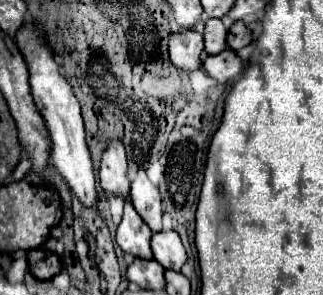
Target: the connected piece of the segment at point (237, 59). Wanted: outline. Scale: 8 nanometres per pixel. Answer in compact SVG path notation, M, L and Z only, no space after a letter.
M225 48L223 52L215 54L215 56L207 56L203 60L203 68L209 76L213 76L219 84L225 84L233 78L239 78L239 74L245 68L245 62L239 54L235 54L235 50Z

